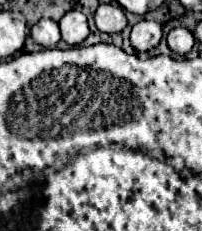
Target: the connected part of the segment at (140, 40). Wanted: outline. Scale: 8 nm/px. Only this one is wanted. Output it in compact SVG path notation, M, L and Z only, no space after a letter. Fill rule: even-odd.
M141 20L131 28L131 46L137 52L147 52L159 44L161 36L161 26L155 20Z

